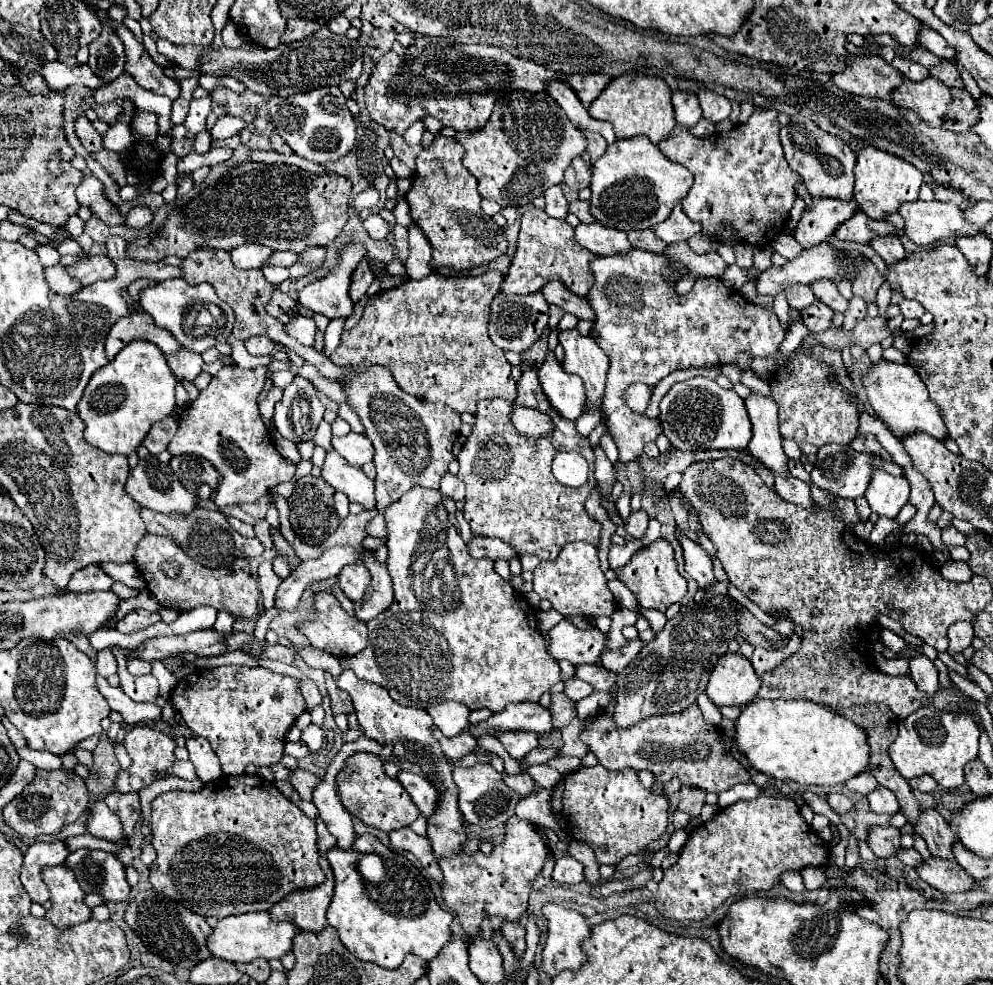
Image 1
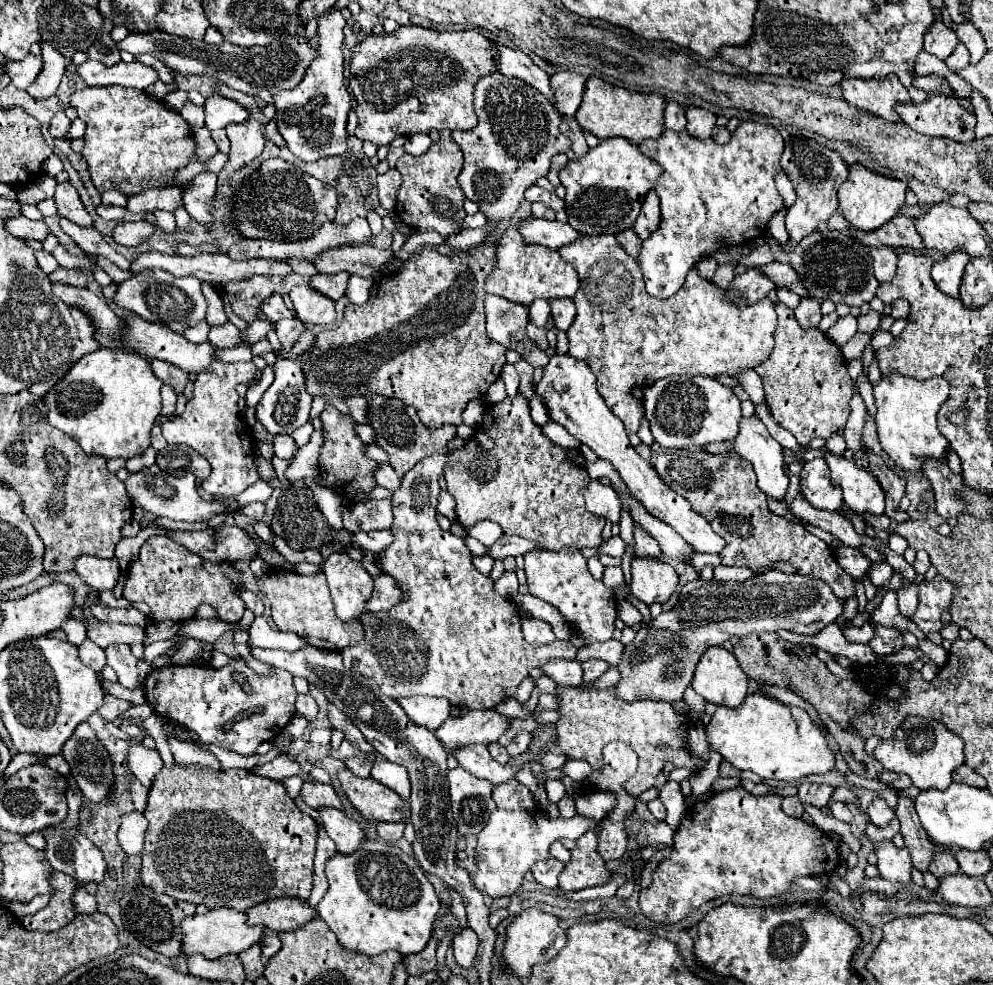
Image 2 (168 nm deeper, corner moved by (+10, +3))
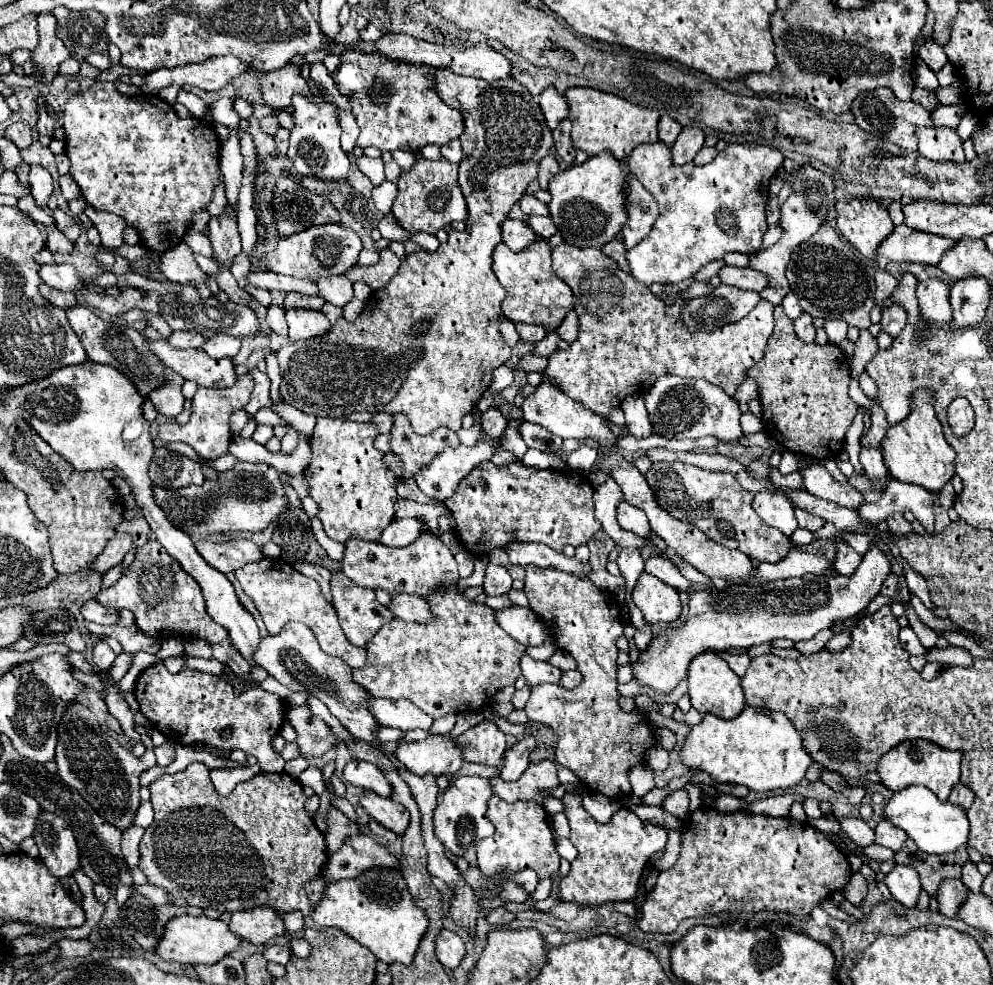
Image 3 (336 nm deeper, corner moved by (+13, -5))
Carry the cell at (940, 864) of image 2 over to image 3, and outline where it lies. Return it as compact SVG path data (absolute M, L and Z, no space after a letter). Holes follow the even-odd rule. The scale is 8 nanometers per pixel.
M954 878L954 880L944 880L938 888L938 908L940 908L940 914L944 916L950 916L950 918L956 918L956 910L958 906L962 904L962 898L966 898L968 890L966 886Z

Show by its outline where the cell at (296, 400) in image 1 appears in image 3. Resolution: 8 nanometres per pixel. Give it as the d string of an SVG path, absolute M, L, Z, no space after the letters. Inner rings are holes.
M258 424L258 428L256 428L254 434L252 434L252 438L254 438L258 444L266 444L272 436L274 436L274 426L266 426L266 424Z

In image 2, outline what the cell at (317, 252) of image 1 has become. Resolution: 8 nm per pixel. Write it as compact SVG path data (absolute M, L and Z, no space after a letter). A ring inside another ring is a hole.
M361 244L361 246L341 246L341 248L327 250L317 260L313 260L313 264L323 274L347 272L347 274L371 278L377 266L389 262L391 258L393 254L389 250L379 250L373 246Z

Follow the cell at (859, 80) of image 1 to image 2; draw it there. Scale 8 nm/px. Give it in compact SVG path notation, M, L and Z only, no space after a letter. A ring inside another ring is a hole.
M889 74L881 80L843 80L841 90L851 106L867 110L889 122L901 122L901 118L895 112L895 104L913 102L907 88L899 82L895 74Z

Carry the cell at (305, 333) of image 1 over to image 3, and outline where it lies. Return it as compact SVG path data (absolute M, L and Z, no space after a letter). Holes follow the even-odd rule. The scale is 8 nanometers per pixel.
M214 334L206 344L204 350L210 358L234 358L240 352L242 336L228 336L228 334Z

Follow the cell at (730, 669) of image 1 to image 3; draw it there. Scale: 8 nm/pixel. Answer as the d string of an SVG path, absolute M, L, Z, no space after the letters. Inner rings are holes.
M704 652L698 654L698 658L694 658L690 662L688 668L688 694L692 700L692 706L700 712L710 712L718 718L734 718L738 716L744 708L744 692L740 686L740 678L732 672L732 668L726 664L726 660L714 652Z

